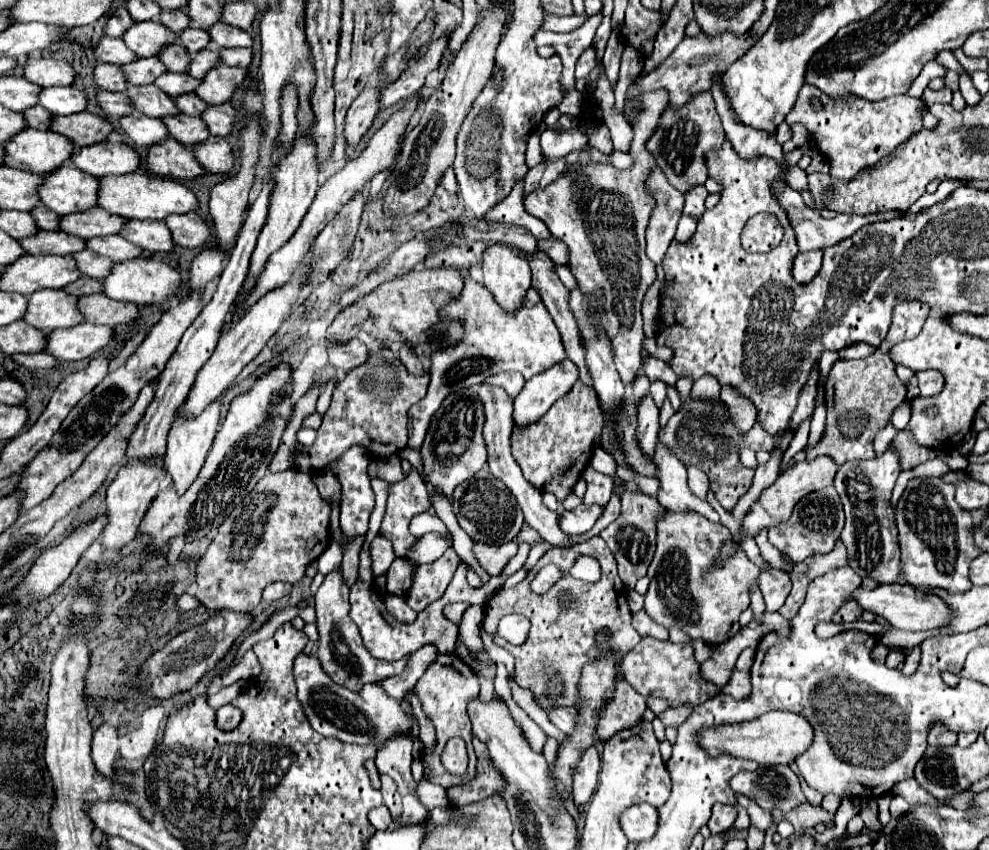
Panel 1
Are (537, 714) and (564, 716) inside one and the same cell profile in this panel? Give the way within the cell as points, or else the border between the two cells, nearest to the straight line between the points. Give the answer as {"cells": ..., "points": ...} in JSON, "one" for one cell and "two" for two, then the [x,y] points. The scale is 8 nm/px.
{"cells":"two","points":[[546,713],[546,717],[549,719],[549,722],[552,723],[553,726],[556,726],[557,730],[563,731],[565,734]]}

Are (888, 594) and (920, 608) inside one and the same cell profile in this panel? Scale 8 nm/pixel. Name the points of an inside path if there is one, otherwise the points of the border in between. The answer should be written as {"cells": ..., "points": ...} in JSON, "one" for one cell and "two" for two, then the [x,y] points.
{"cells":"one","points":[[904,603]]}

